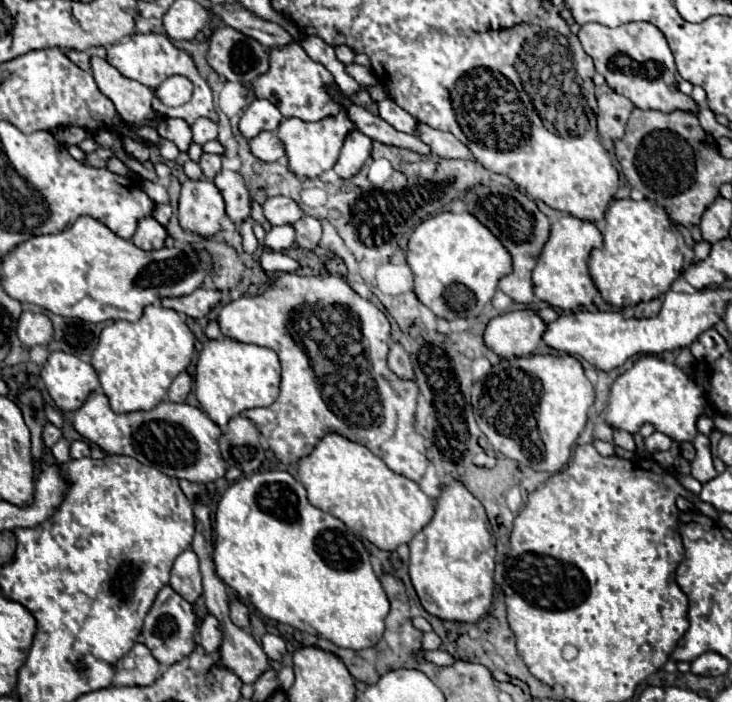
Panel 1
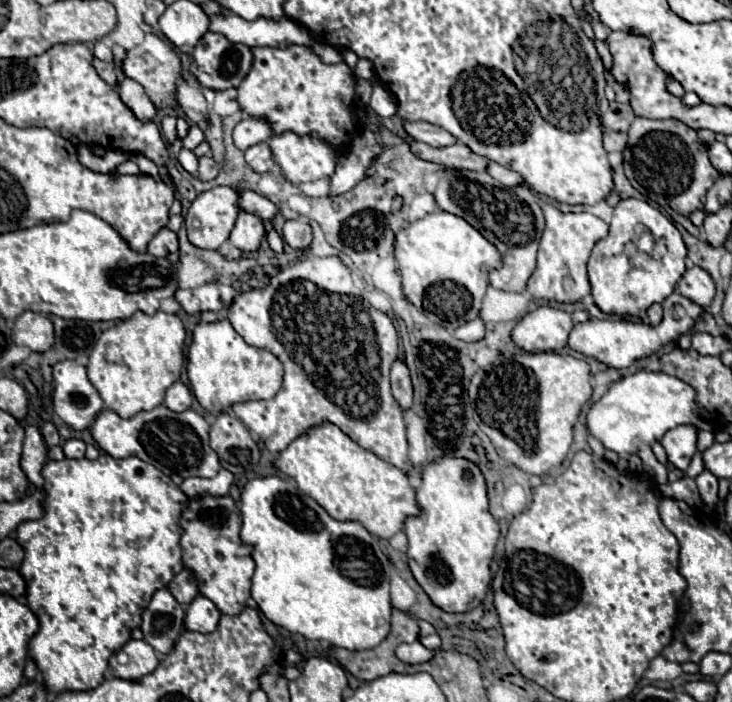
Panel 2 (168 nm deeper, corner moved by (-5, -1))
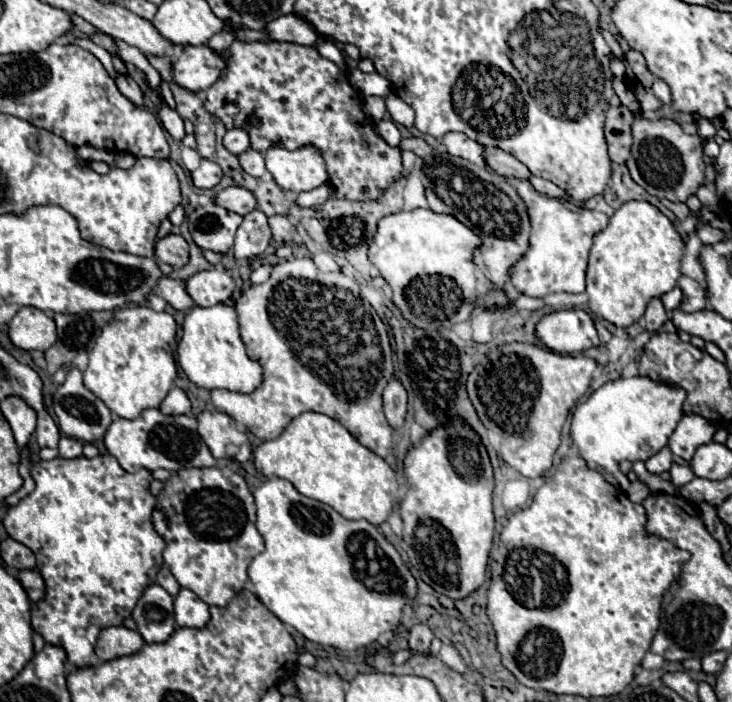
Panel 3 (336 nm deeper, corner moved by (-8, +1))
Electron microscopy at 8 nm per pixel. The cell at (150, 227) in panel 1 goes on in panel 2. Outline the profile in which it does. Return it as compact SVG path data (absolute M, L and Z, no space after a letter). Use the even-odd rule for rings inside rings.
M168 228L158 230L158 234L154 234L154 238L148 244L148 252L154 256L168 256L170 252L176 252L176 250L178 250L178 238Z

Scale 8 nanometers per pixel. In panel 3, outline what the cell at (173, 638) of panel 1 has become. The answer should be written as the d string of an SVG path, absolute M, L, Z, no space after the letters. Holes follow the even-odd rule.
M151 584L149 588L145 588L131 616L137 624L137 632L149 644L165 642L177 626L173 614L173 598L159 584Z

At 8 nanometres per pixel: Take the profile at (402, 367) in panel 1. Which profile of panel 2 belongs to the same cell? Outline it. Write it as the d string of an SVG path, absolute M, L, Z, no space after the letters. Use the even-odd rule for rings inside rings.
M404 360L394 362L392 372L390 372L390 382L392 382L394 398L406 410L412 404L412 378Z

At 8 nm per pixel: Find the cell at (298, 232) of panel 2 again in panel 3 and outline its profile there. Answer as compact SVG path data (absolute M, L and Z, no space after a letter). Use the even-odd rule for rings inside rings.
M271 216L269 226L271 226L275 242L293 242L293 238L297 234L295 226L285 216Z

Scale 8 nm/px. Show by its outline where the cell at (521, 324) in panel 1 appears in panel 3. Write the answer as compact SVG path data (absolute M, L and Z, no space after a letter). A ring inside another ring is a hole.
M559 310L543 316L537 324L537 336L559 354L579 354L599 346L595 324L583 310Z

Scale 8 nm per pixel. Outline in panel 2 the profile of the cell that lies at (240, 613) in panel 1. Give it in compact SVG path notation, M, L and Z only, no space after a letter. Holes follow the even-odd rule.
M230 496L222 498L196 498L190 500L182 514L184 534L180 538L180 550L184 566L190 568L198 580L200 594L210 598L222 614L236 616L248 608L250 578L254 574L254 562L250 548L240 542L240 514L236 502Z

